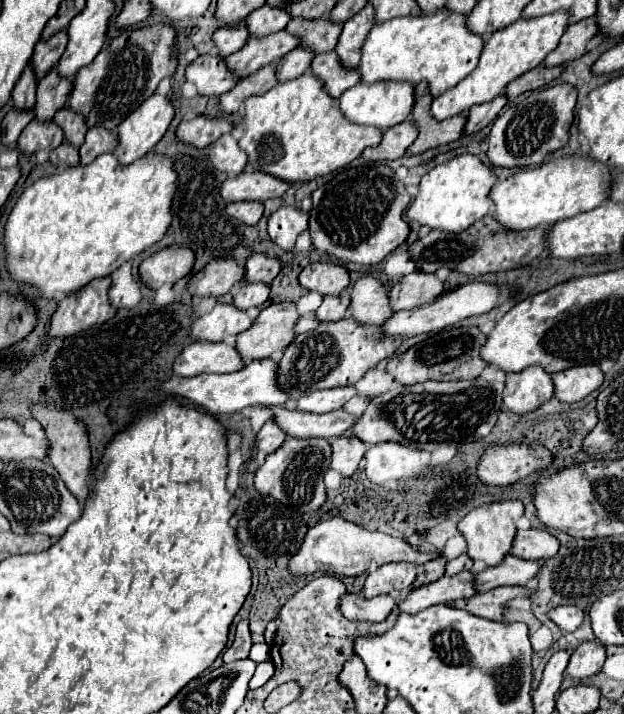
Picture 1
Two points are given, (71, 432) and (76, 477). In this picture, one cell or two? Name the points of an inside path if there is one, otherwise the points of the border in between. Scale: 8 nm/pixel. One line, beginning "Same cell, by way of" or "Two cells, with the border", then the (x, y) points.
Same cell, by way of (79, 479)

